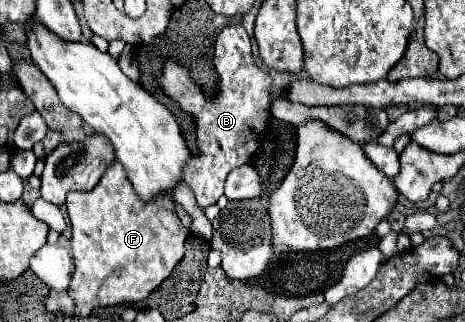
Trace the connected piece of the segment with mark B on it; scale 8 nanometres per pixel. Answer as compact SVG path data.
M242 23L224 27L216 37L214 67L218 73L218 87L212 97L202 93L202 89L192 81L188 69L174 57L162 59L162 75L158 77L162 91L194 119L200 153L188 159L184 167L184 181L194 191L202 209L218 203L218 199L224 195L226 175L232 169L250 163L250 159L258 155L262 143L266 141L264 131L268 127L272 105L272 77L256 65L250 37Z

